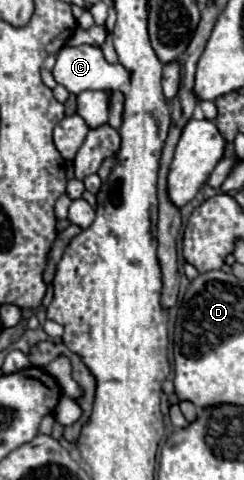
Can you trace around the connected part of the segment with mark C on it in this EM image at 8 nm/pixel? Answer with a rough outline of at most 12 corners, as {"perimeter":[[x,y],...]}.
{"perimeter":[[62,47],[54,79],[70,93],[122,91],[124,65],[108,63],[102,49]]}

